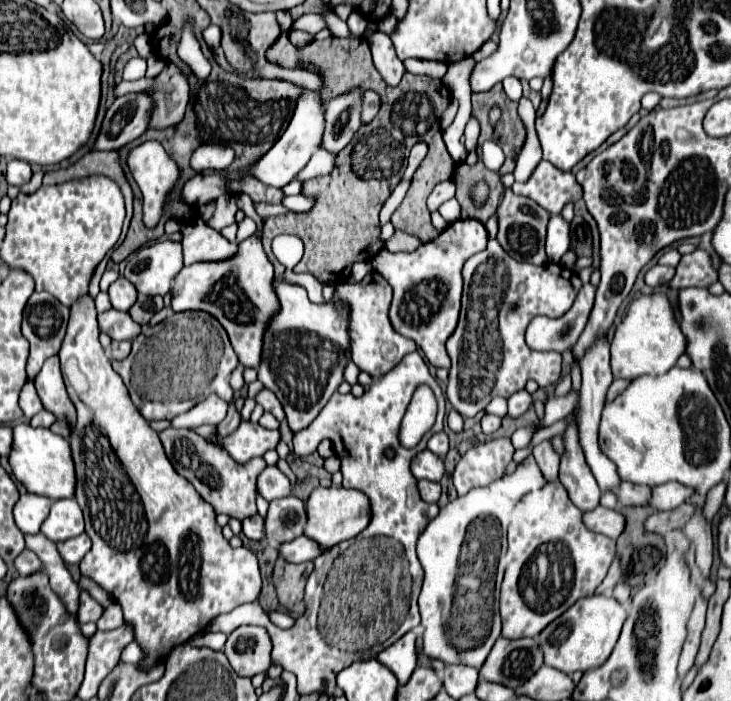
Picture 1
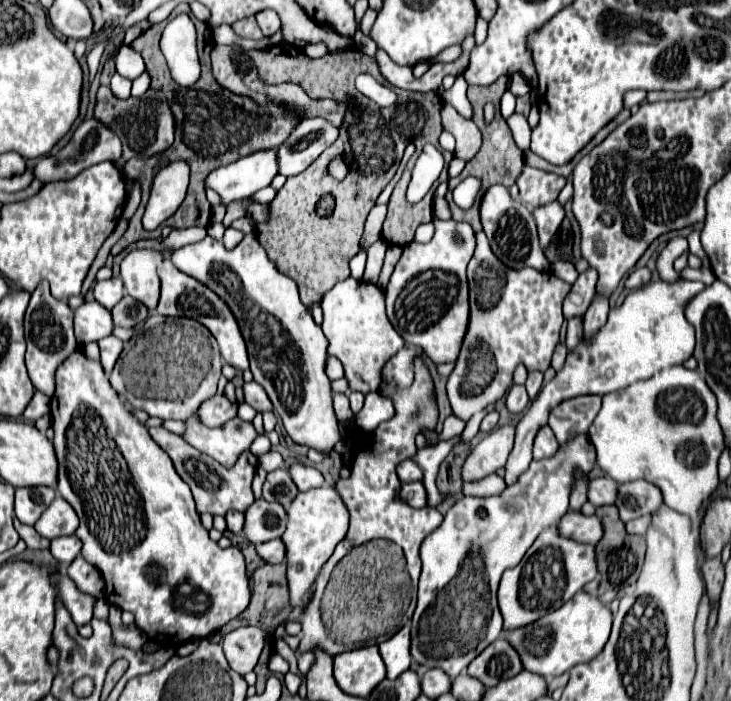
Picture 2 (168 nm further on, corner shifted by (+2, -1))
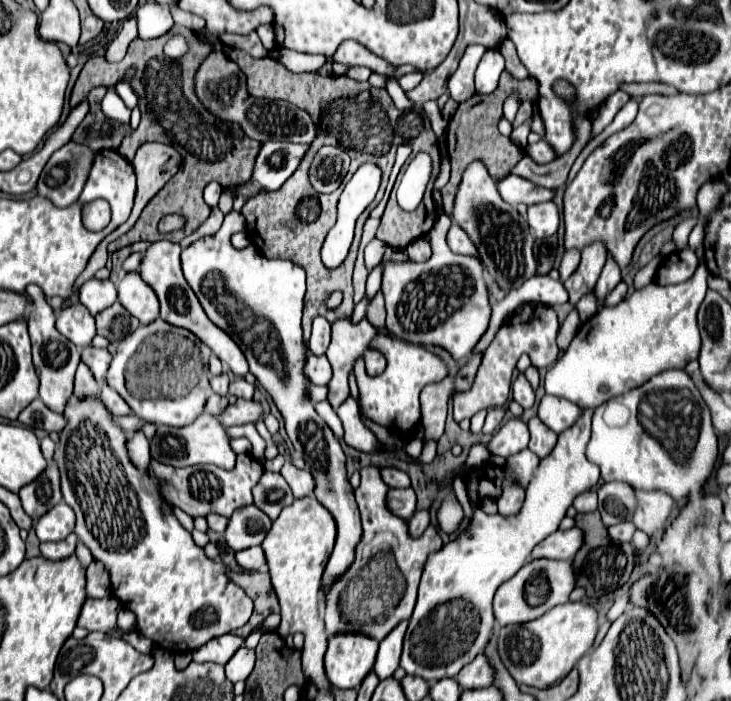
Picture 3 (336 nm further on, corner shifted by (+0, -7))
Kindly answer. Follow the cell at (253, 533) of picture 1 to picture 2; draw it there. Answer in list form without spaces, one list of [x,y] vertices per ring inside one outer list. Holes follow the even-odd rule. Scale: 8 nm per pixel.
[[[230,512],[226,514],[226,522],[228,522],[228,530],[234,534],[240,534],[244,528],[244,514],[240,512]]]

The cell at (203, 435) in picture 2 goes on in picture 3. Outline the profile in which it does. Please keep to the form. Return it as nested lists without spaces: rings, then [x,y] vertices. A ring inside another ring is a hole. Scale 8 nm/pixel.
[[[202,412],[192,424],[182,426],[182,428],[172,428],[172,426],[158,426],[154,438],[150,440],[150,456],[162,464],[174,466],[174,468],[182,468],[182,466],[194,466],[194,464],[216,464],[222,466],[224,470],[234,468],[236,462],[236,454],[232,452],[230,444],[228,444],[228,436],[222,428],[222,424]]]

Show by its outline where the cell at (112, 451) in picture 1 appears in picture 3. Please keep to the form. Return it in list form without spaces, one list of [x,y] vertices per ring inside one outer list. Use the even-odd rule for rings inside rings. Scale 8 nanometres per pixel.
[[[88,398],[88,400],[78,400],[78,402],[70,400],[68,406],[66,406],[66,410],[64,410],[64,416],[68,418],[68,426],[60,432],[60,444],[58,444],[56,452],[54,452],[54,460],[56,460],[58,468],[60,468],[64,502],[66,502],[66,504],[74,510],[74,514],[76,514],[76,528],[74,528],[74,532],[76,532],[76,536],[90,548],[92,556],[98,558],[98,560],[106,566],[106,570],[110,572],[110,582],[112,582],[112,592],[114,592],[114,596],[122,602],[122,606],[126,606],[128,610],[132,610],[132,612],[136,614],[136,618],[138,618],[136,630],[138,630],[142,636],[150,638],[156,646],[168,650],[168,652],[190,652],[190,650],[194,652],[196,648],[200,648],[200,646],[206,644],[208,640],[218,638],[218,636],[228,634],[228,632],[234,632],[236,628],[242,628],[242,626],[248,622],[250,614],[252,614],[252,600],[246,596],[246,592],[244,592],[240,586],[236,586],[232,580],[228,580],[228,576],[224,574],[224,568],[222,568],[220,562],[212,562],[210,558],[206,558],[204,550],[194,544],[190,532],[184,530],[184,528],[180,526],[180,522],[174,518],[172,506],[162,498],[158,480],[152,478],[150,474],[142,474],[138,468],[134,468],[134,464],[128,460],[128,452],[126,452],[126,434],[124,434],[122,428],[116,426],[116,422],[112,420],[112,414],[110,414],[98,400]]]

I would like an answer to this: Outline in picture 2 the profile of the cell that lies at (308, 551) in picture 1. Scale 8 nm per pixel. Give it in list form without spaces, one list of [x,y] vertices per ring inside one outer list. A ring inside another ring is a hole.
[[[278,538],[278,540],[270,540],[270,542],[264,542],[264,544],[258,544],[256,546],[258,554],[270,562],[270,564],[280,564],[284,562],[284,542]]]

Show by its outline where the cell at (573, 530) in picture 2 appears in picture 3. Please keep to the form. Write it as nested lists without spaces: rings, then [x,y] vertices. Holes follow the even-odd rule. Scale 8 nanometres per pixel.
[[[570,528],[570,530],[558,530],[550,536],[546,536],[540,544],[534,546],[534,552],[530,554],[530,560],[570,560],[582,546],[582,530]]]

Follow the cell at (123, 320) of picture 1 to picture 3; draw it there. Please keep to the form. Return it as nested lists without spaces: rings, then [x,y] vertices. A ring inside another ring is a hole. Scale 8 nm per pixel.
[[[82,304],[66,306],[56,318],[56,326],[58,332],[62,332],[78,348],[88,346],[96,334],[94,316]]]

